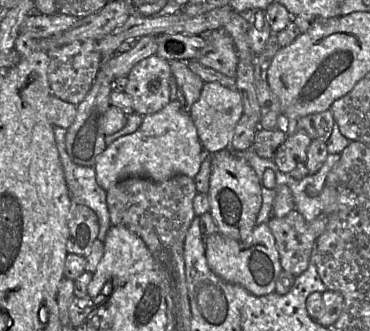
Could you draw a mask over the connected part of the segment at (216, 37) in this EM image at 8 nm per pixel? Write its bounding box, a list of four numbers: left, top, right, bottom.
[197,29,239,78]

